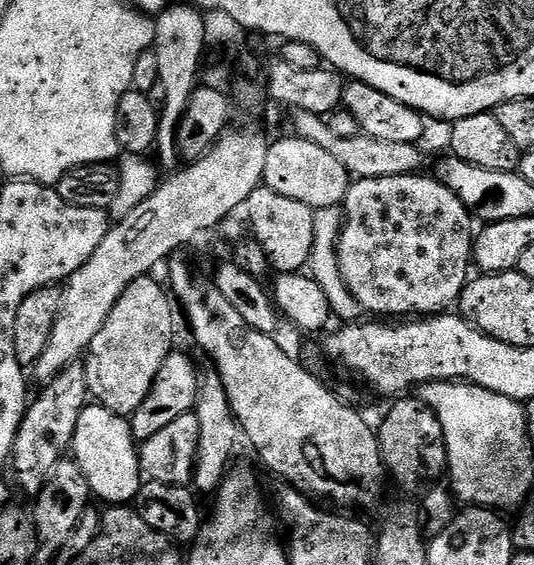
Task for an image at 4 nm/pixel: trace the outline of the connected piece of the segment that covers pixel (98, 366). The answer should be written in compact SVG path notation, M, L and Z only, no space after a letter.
M152 275L135 278L135 282L123 290L123 298L115 302L115 310L107 314L103 330L95 334L95 342L91 342L83 357L88 395L107 410L126 418L143 406L143 398L151 394L155 378L159 378L159 370L163 370L163 362L167 362L175 348L173 327L178 316L175 301L170 289L162 281L161 285L153 279Z

